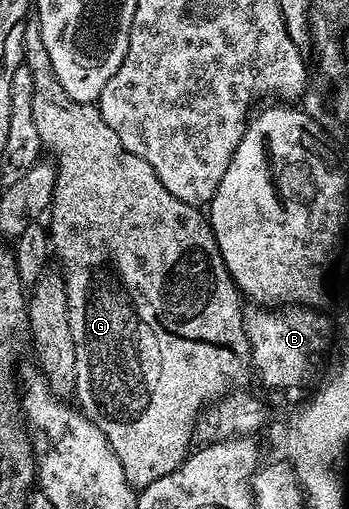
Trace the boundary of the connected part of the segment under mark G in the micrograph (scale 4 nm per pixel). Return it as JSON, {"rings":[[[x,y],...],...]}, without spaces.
{"rings":[[[31,17],[26,21],[24,29],[24,65],[32,73],[32,118],[36,121],[36,129],[42,138],[42,146],[47,152],[58,158],[56,160],[55,191],[51,197],[48,212],[48,234],[56,259],[59,259],[60,270],[66,277],[68,289],[68,323],[72,325],[72,341],[76,341],[76,385],[74,395],[77,406],[99,427],[112,445],[116,457],[120,457],[120,465],[124,469],[124,477],[135,489],[152,485],[152,481],[160,481],[168,473],[176,470],[191,454],[190,442],[194,439],[194,426],[200,423],[200,416],[215,401],[229,395],[246,378],[251,378],[250,342],[244,326],[244,296],[234,284],[234,278],[222,260],[220,249],[216,245],[214,231],[210,228],[209,218],[191,203],[180,201],[180,197],[172,197],[168,189],[164,189],[164,181],[156,177],[152,165],[144,161],[144,157],[136,157],[116,137],[112,125],[104,121],[102,110],[93,103],[72,101],[68,93],[64,93],[64,85],[56,77],[56,69],[52,69],[52,57],[48,57],[48,49],[44,46],[44,37],[40,33],[40,21]]]}

